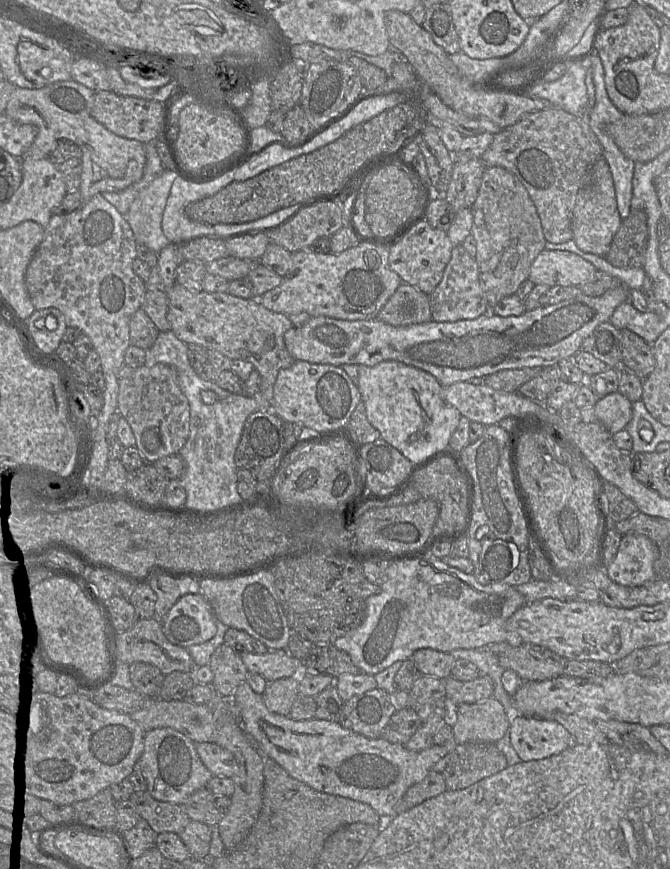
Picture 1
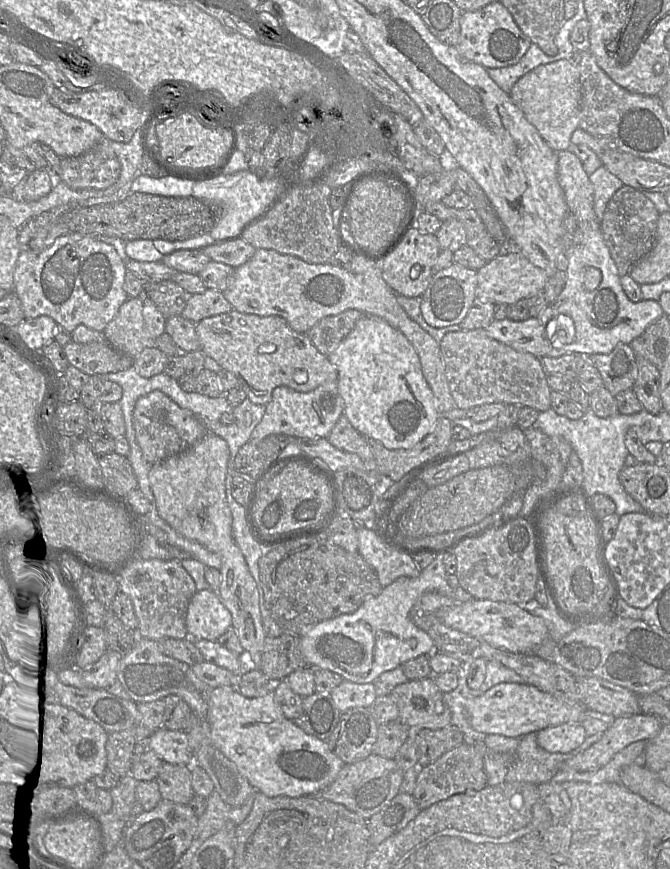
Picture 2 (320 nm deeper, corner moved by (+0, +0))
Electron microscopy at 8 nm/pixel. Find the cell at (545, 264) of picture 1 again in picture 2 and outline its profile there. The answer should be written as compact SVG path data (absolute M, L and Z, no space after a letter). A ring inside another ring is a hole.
M504 249L477 271L476 298L482 302L513 305L521 299L543 293L548 274L516 249Z

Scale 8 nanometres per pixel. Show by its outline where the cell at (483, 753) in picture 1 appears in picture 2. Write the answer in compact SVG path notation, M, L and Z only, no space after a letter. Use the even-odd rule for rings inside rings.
M463 742L446 752L435 762L419 767L416 786L412 793L420 809L426 809L433 804L453 795L465 792L479 791L487 786L487 775L484 767L484 755L474 744Z

